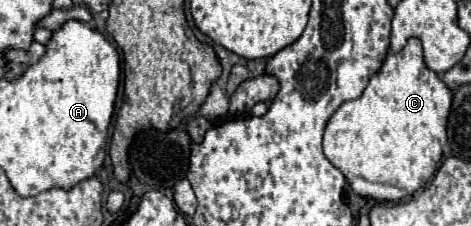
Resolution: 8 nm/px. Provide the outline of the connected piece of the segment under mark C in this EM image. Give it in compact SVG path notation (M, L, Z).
M410 38L402 52L386 56L380 72L370 78L360 98L346 100L334 112L324 132L324 156L344 174L358 196L398 202L426 186L428 180L434 176L442 160L442 146L446 144L446 122L450 104L452 92L446 88L436 72L426 68L420 40Z

